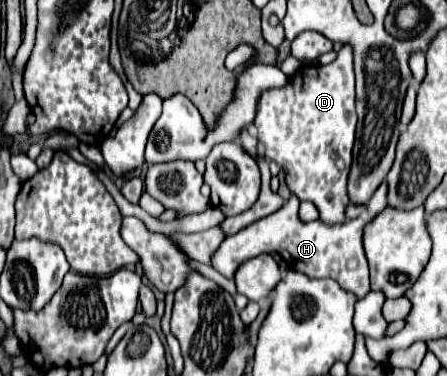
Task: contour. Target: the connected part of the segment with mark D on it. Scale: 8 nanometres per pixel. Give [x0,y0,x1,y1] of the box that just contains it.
[255,47,355,225]

